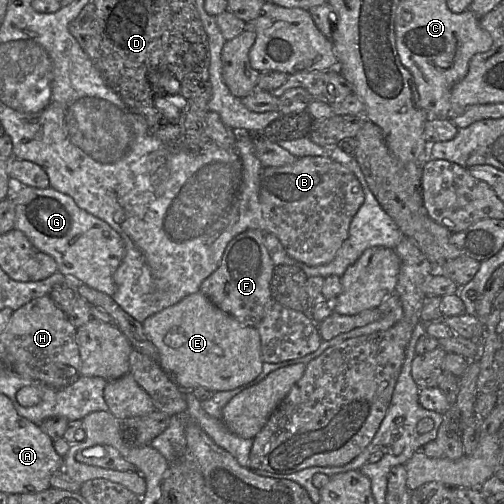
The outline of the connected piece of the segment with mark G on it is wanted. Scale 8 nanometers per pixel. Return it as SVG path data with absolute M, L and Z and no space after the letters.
M18 185L11 190L9 198L15 209L14 228L25 234L34 247L50 255L57 264L58 272L67 278L75 278L82 284L112 296L116 290L113 273L120 265L125 246L121 236L105 221L81 209L74 200L53 187L36 188Z

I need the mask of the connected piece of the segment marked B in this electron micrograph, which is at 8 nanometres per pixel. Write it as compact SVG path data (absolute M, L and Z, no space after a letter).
M301 157L284 166L263 167L260 173L264 233L274 234L290 257L308 266L325 265L334 259L364 200L355 174L330 157Z

